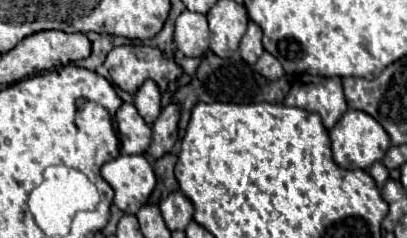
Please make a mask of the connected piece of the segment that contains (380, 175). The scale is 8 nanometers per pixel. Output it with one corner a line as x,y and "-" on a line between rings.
376,161
376,163
370,167
370,175
374,177
376,185
378,185
378,187
382,187
382,185
386,183
386,179
388,179
388,169
386,169
380,161

